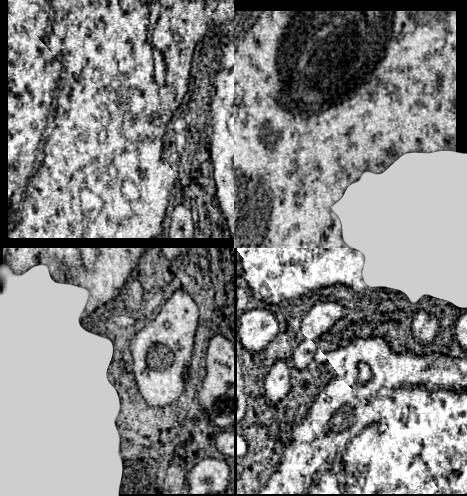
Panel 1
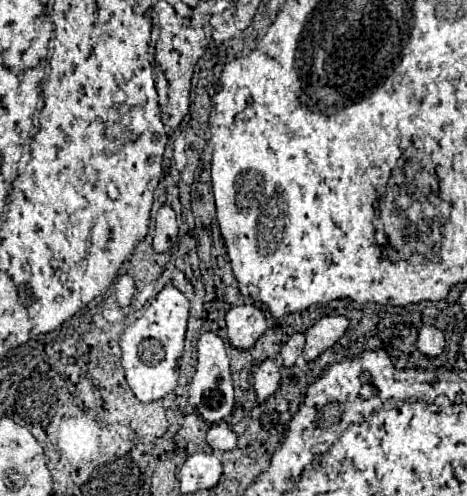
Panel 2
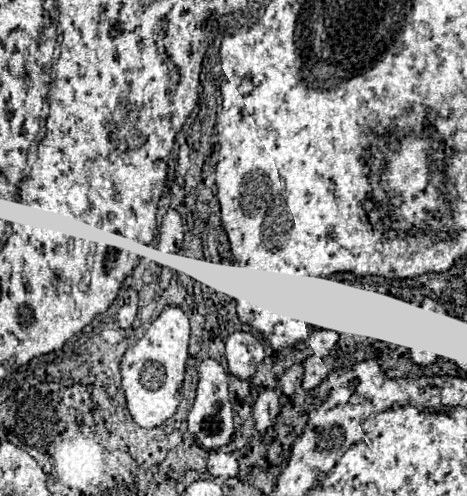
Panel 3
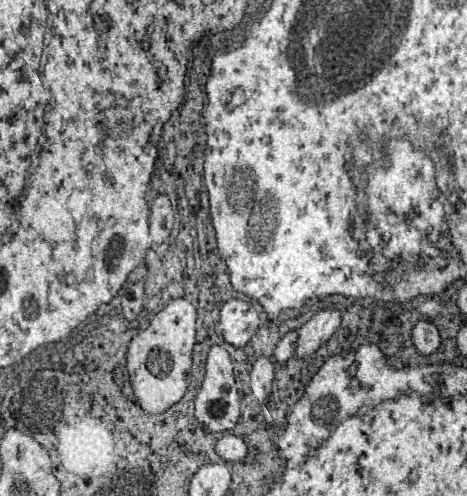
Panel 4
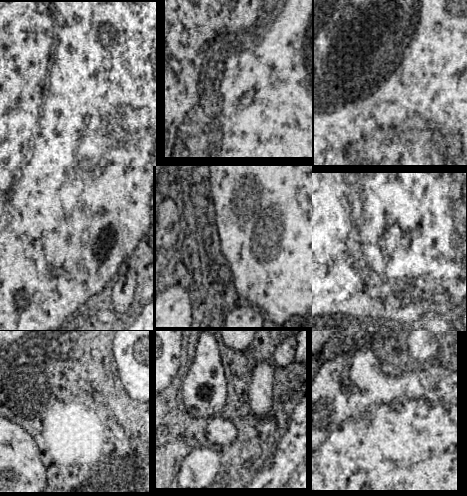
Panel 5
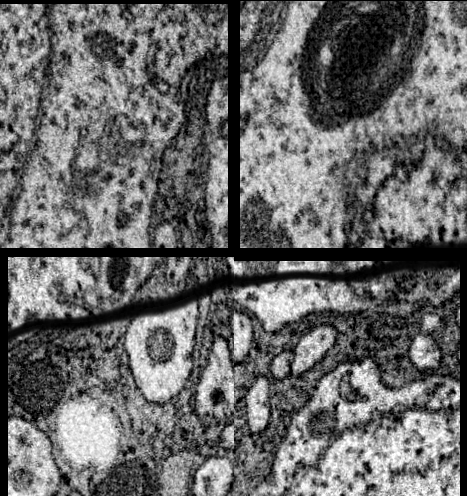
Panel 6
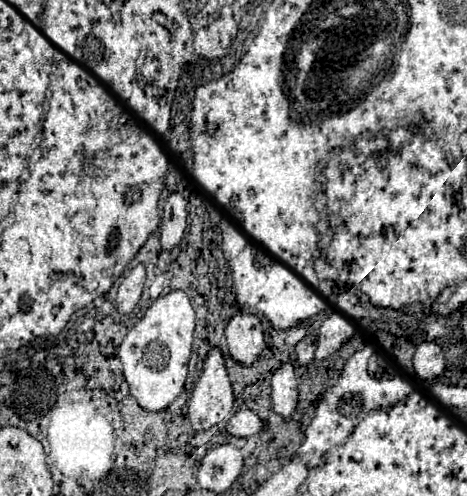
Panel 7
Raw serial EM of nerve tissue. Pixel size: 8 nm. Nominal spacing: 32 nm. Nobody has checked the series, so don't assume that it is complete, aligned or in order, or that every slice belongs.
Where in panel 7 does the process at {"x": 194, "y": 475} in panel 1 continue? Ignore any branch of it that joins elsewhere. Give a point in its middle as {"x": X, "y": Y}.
{"x": 220, "y": 468}

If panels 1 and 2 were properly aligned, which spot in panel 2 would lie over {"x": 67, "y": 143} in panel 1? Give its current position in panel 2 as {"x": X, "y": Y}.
{"x": 51, "y": 145}

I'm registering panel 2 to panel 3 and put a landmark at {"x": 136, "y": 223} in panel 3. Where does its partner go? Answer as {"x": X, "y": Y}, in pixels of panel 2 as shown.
{"x": 131, "y": 218}

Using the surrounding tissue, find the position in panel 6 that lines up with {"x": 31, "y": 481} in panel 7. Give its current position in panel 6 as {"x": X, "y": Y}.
{"x": 39, "y": 475}

